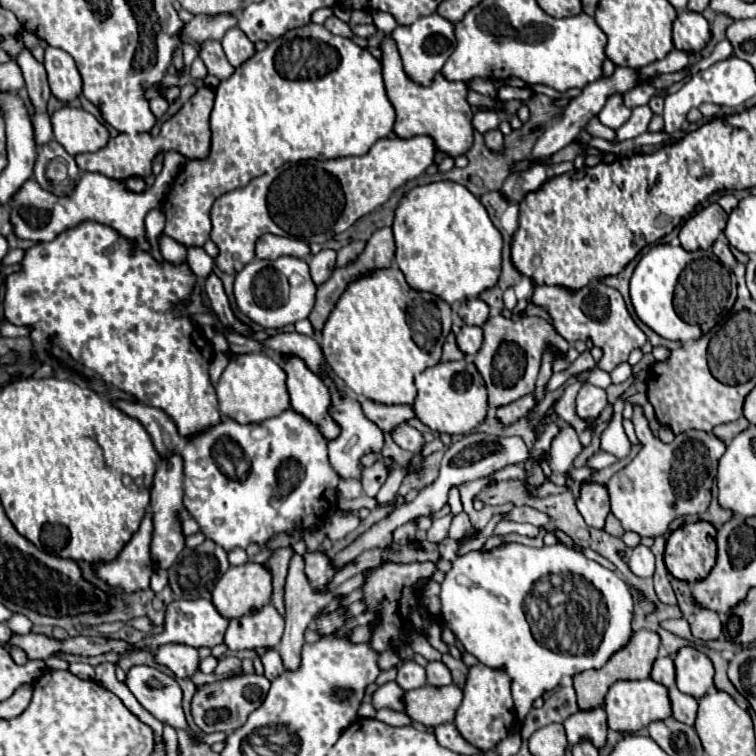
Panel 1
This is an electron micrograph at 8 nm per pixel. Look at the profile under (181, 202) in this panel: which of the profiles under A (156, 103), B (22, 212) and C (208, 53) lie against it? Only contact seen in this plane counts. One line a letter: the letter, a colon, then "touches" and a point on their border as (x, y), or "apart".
A: apart
B: touches (181, 168)
C: touches (229, 76)

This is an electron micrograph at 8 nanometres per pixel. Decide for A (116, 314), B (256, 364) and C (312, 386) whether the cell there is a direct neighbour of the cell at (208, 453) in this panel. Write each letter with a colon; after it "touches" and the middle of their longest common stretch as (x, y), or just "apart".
A: touches (206, 429)
B: touches (254, 423)
C: touches (310, 422)

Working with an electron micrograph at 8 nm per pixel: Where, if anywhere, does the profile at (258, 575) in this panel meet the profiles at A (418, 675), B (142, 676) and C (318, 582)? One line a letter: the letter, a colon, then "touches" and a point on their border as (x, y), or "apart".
A: apart
B: apart
C: apart

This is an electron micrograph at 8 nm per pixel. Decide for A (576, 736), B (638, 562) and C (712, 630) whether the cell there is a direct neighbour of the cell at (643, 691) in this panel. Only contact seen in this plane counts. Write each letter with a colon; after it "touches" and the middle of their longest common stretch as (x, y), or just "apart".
A: touches (606, 717)
B: apart
C: apart

